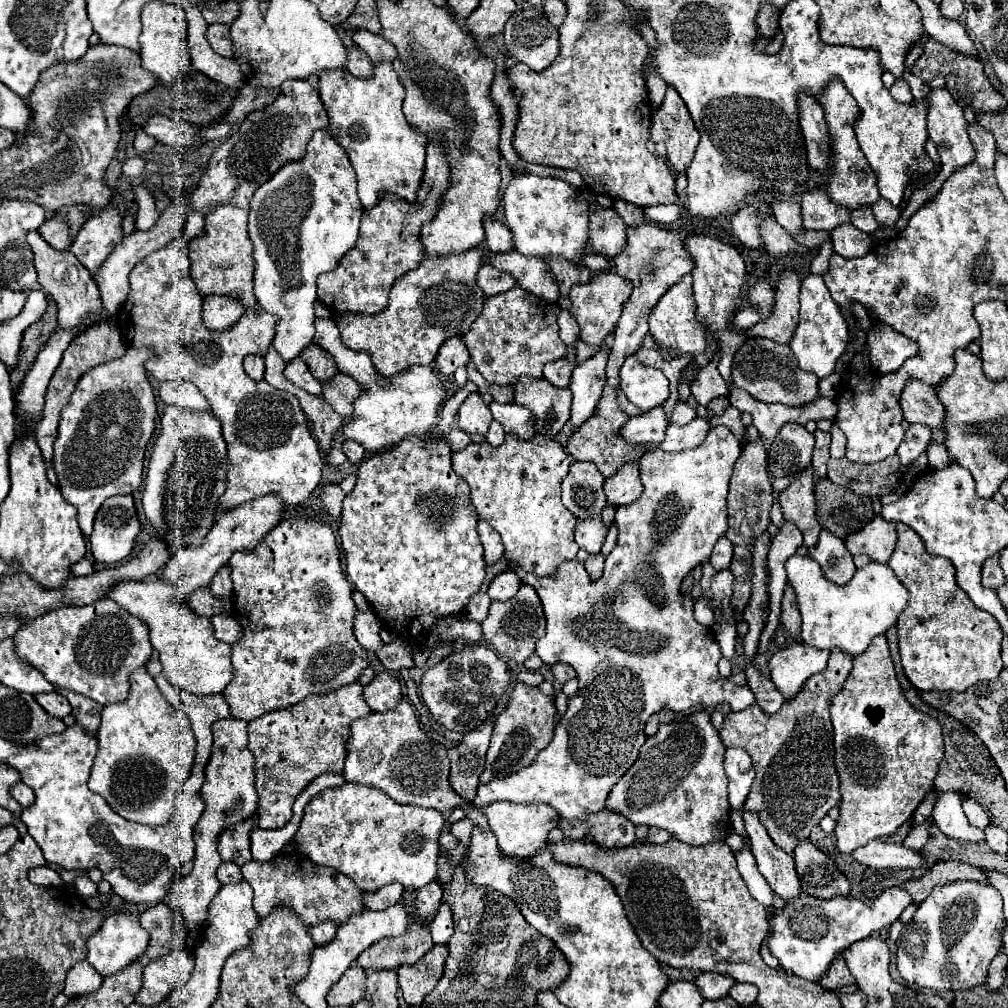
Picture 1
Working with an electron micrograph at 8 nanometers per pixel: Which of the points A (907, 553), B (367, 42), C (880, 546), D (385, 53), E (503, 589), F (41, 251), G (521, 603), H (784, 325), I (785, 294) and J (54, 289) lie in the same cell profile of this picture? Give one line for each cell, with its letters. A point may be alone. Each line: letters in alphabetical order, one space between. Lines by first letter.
A
B D
C
E
F J
G
H I

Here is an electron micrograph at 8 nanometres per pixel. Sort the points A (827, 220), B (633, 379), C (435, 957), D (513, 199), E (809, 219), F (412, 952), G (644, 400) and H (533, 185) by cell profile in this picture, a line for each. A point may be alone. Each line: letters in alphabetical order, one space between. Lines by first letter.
A E
B G
C
D H
F

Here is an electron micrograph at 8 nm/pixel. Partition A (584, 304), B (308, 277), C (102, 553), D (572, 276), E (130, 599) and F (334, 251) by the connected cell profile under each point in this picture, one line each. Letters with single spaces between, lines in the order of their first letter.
A
B F
C
D
E

